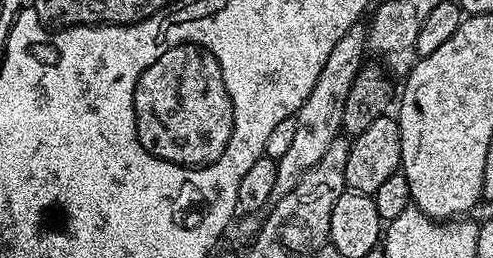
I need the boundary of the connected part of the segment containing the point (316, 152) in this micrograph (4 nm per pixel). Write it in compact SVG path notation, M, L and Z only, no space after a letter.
M356 24L350 28L344 35L344 39L340 39L336 43L336 47L332 47L332 55L328 55L328 63L321 65L320 79L316 79L316 87L312 87L312 95L308 95L308 99L304 99L304 103L299 106L296 112L296 133L292 143L289 144L288 151L277 160L279 170L295 169L295 174L301 175L312 167L316 167L316 163L320 163L324 151L328 151L328 147L333 143L335 137L339 136L342 128L342 116L344 115L344 99L348 99L348 91L356 79L358 70L364 64L362 55L365 55L366 50L366 29L361 24Z

